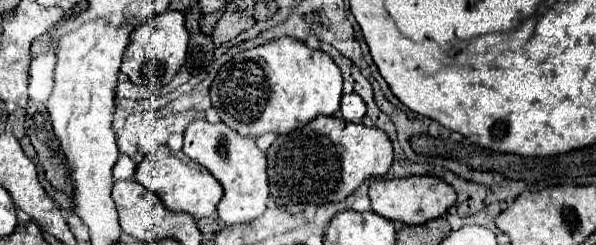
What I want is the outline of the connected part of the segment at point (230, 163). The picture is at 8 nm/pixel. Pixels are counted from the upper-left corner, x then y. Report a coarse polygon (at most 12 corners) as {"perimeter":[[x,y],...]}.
{"perimeter":[[195,120],[183,152],[223,186],[217,218],[249,224],[269,196],[253,138]]}

